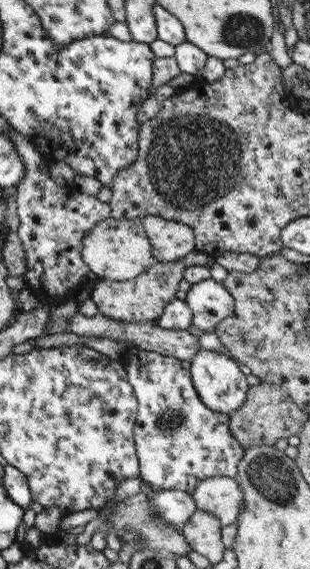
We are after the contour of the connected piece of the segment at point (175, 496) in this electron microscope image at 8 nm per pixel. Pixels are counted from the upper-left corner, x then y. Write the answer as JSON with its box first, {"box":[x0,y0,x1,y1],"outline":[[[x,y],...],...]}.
{"box":[150,490,196,533],"outline":[[[159,490],[150,497],[150,503],[158,517],[179,533],[183,523],[196,511],[191,494],[183,491]]]}

